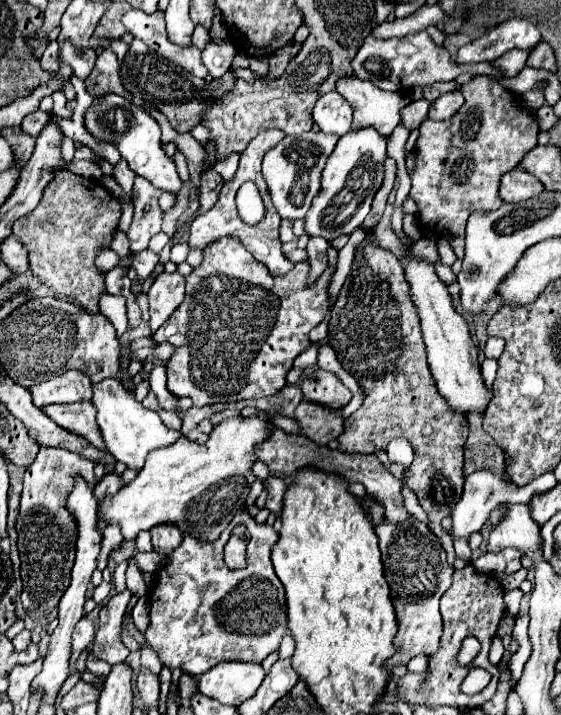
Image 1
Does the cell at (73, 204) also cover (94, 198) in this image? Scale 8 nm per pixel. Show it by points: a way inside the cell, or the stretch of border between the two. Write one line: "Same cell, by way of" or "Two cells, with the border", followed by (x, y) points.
Same cell, by way of (85, 207)

